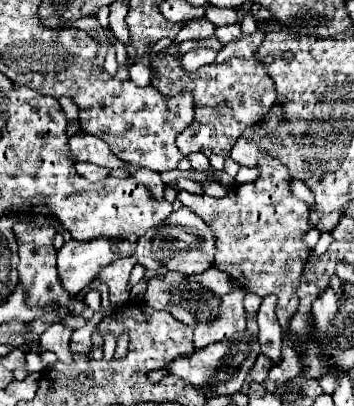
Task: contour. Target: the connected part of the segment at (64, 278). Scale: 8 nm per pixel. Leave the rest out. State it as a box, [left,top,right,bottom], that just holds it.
[57,238,117,294]

